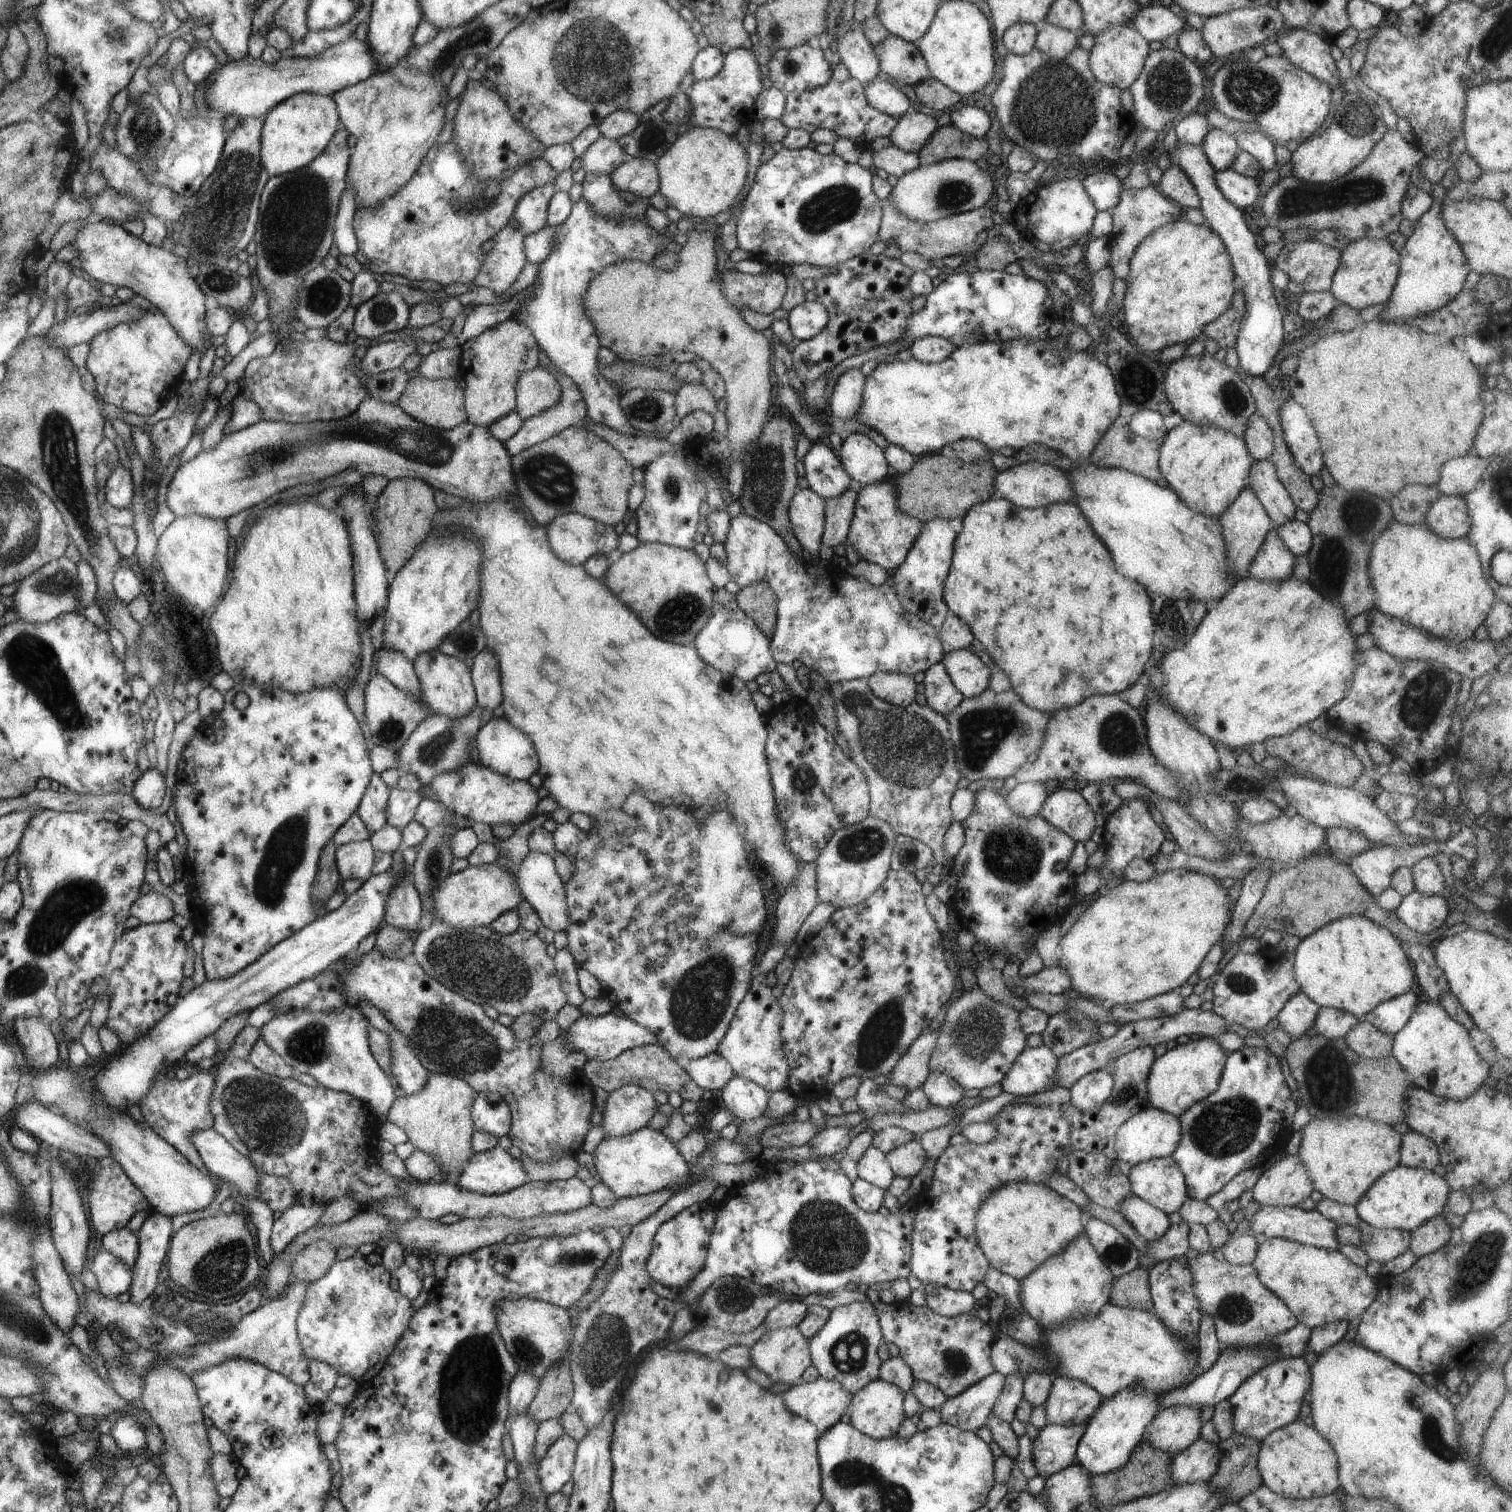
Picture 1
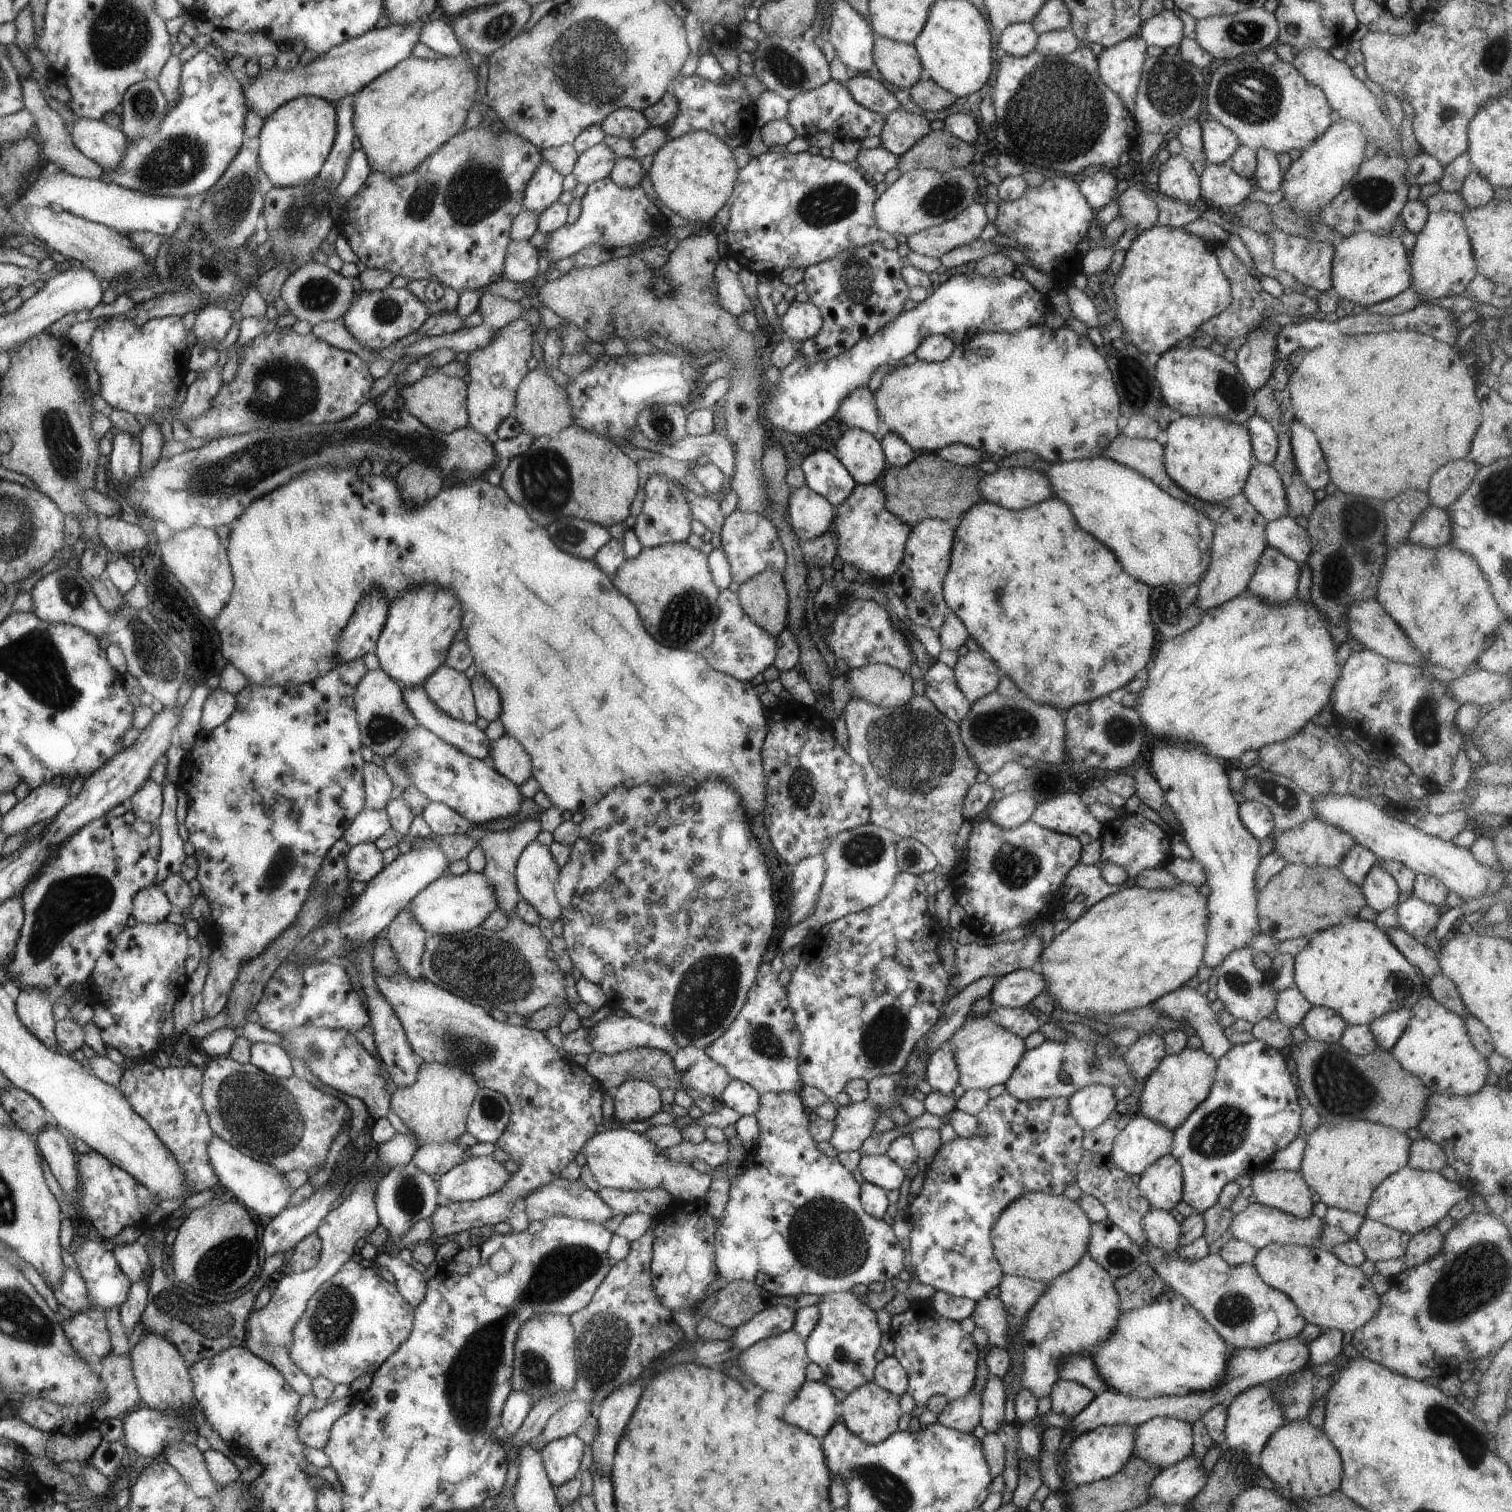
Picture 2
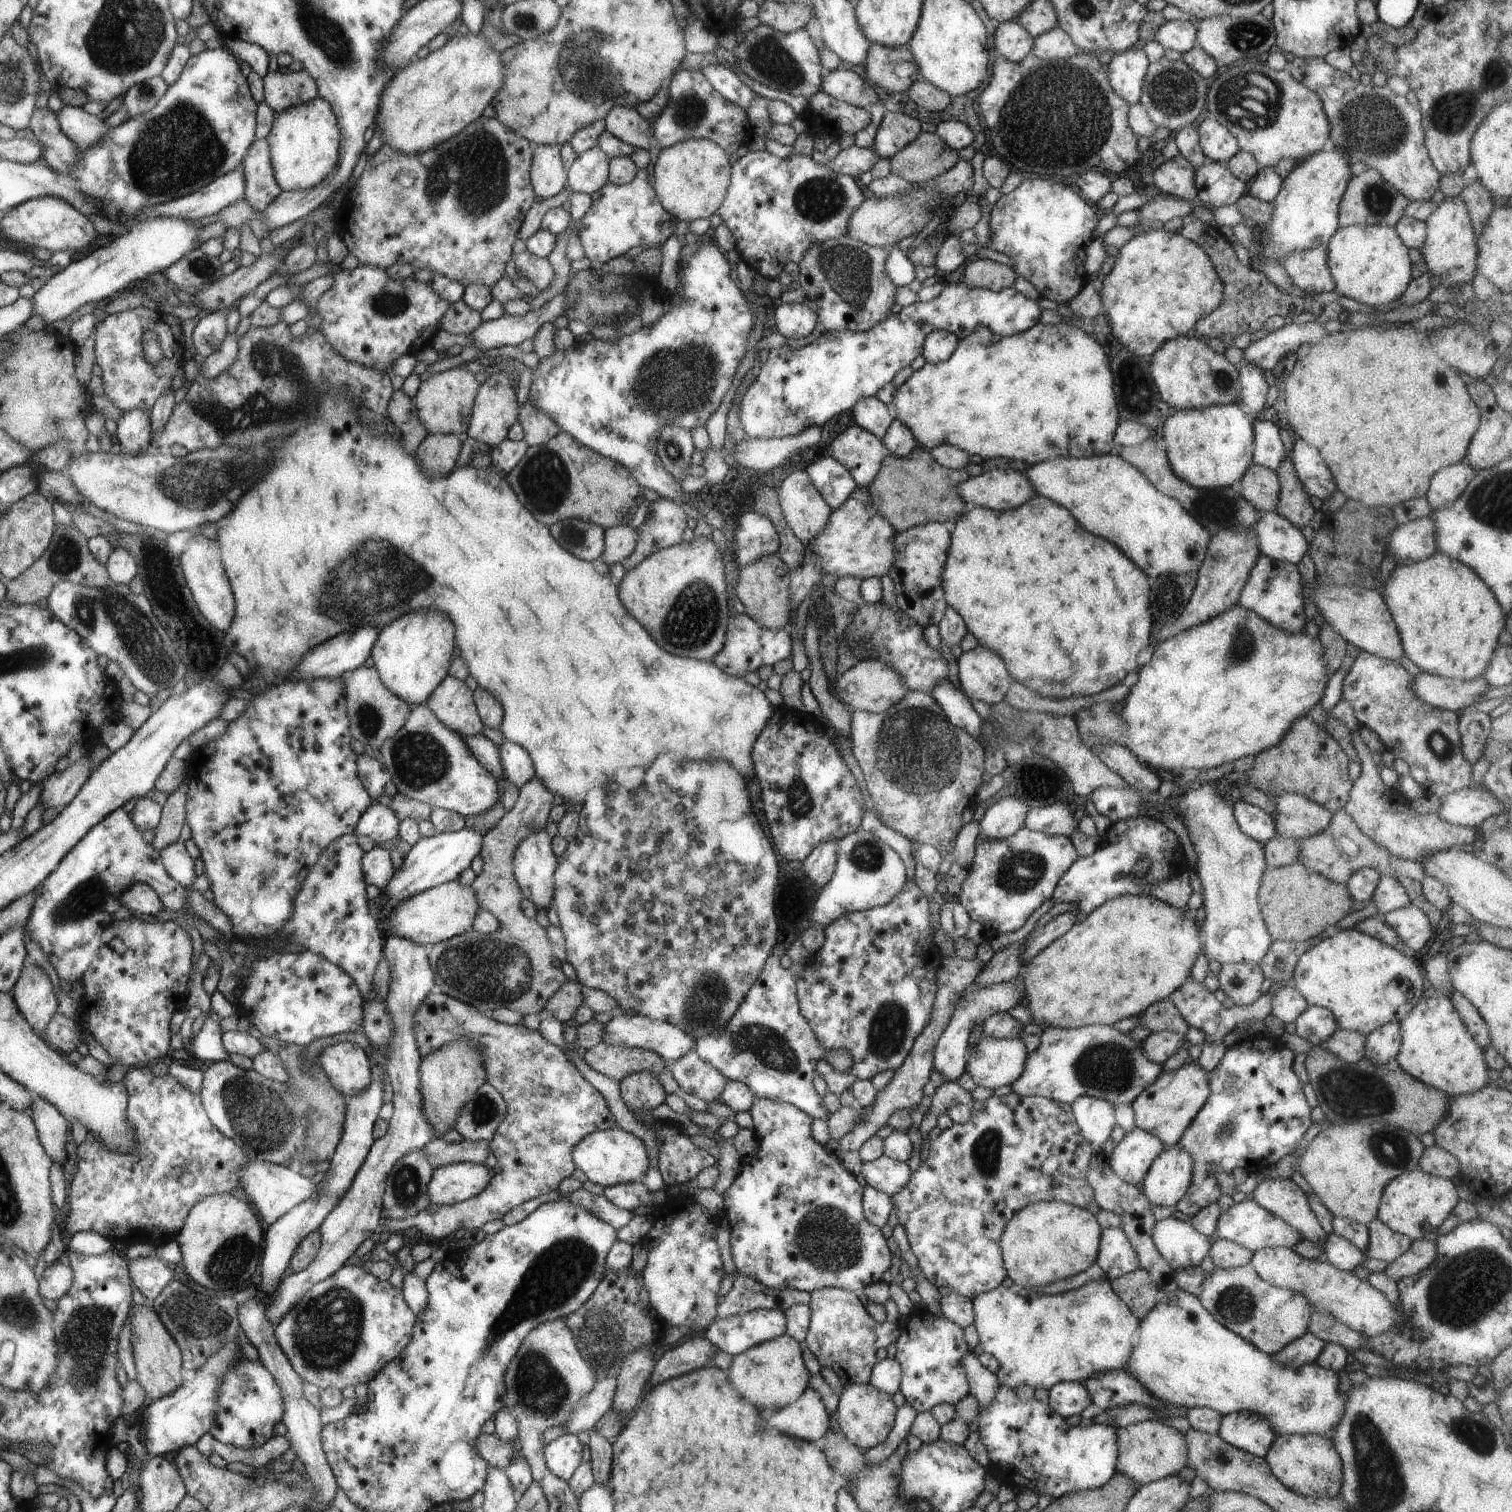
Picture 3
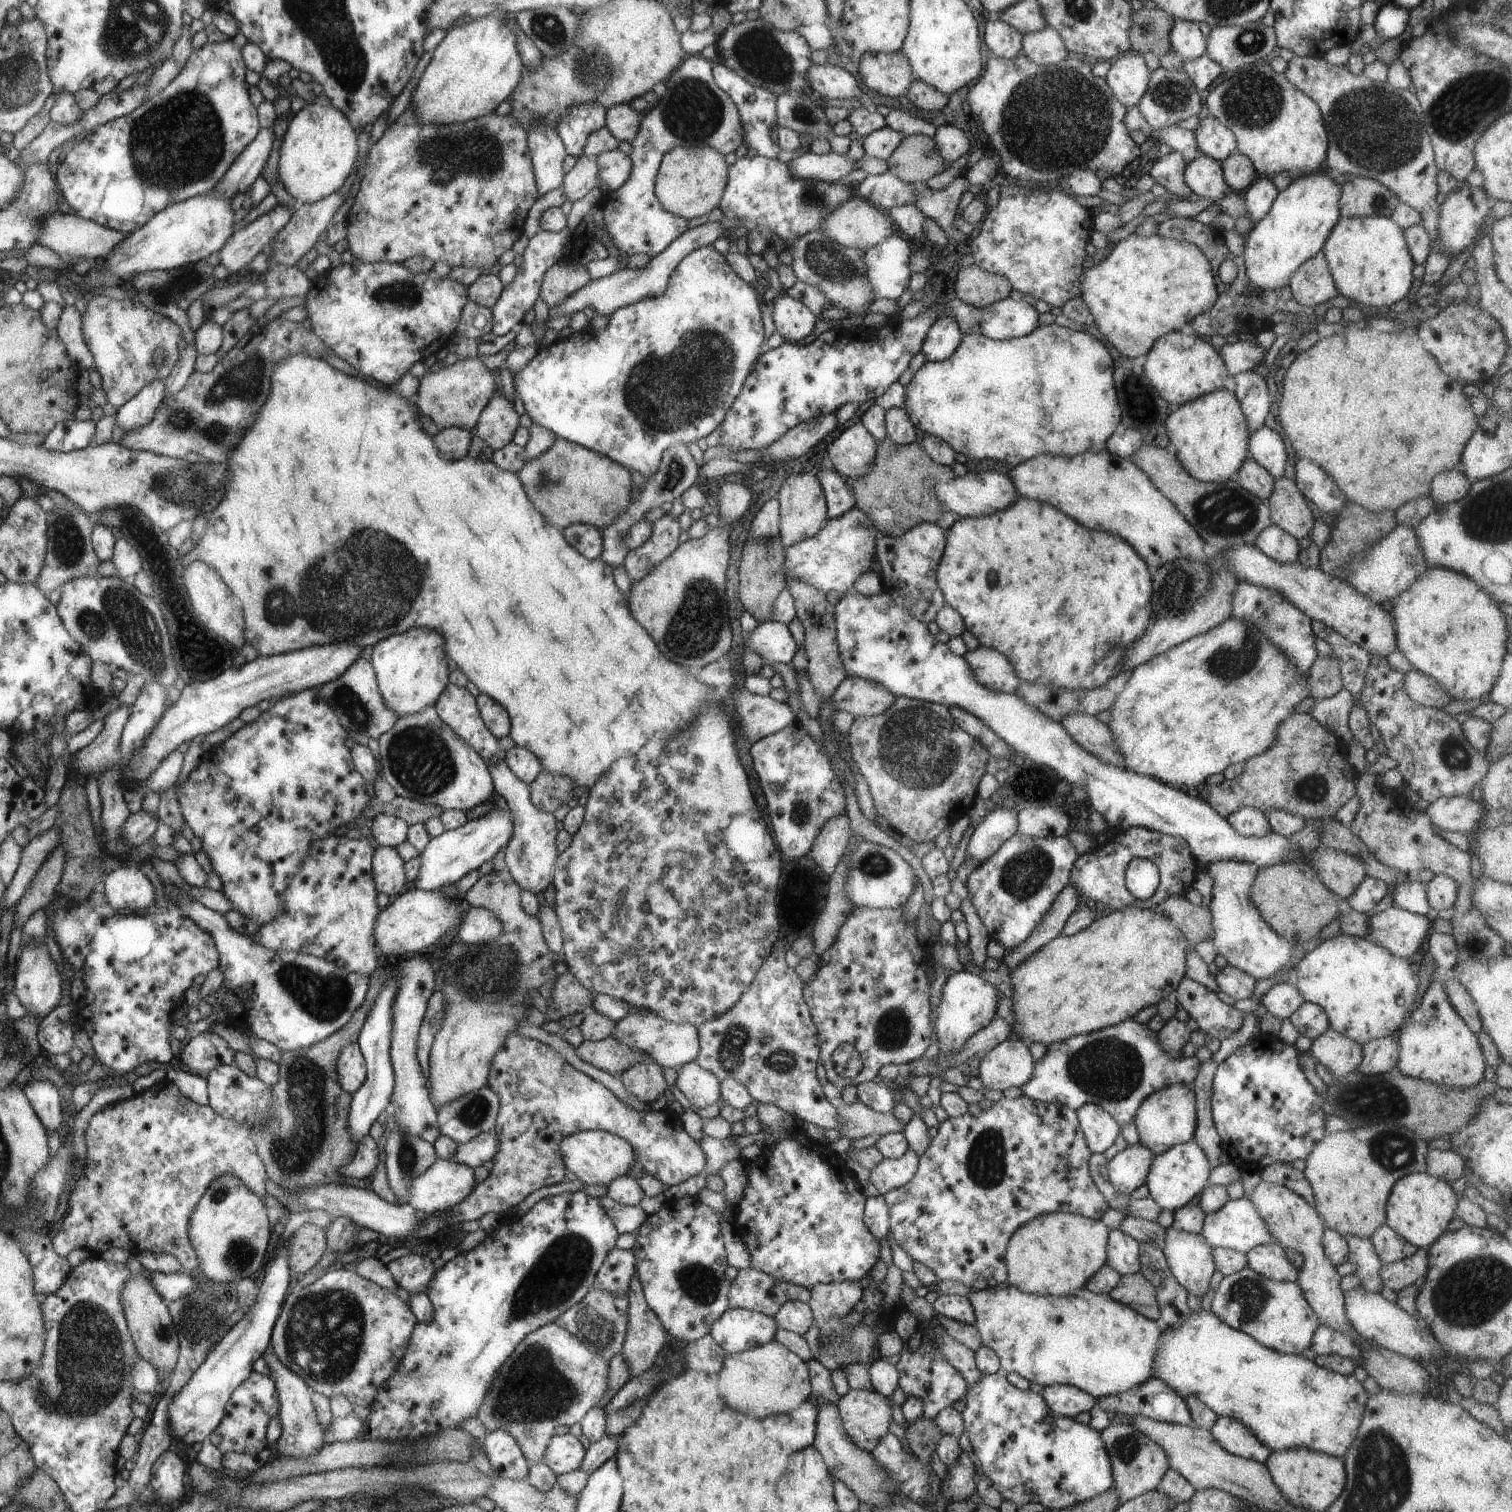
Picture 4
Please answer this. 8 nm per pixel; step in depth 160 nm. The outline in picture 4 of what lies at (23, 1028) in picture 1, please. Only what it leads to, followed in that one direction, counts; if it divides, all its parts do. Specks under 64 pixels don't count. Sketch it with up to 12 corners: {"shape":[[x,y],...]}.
{"shape":[[23,946],[12,993],[44,1019],[60,1005],[62,978],[48,946]]}

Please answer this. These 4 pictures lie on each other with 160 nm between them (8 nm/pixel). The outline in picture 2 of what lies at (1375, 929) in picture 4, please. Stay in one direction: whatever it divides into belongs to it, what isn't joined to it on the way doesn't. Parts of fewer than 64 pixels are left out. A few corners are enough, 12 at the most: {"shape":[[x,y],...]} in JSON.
{"shape":[[1413,896],[1400,902],[1400,929],[1414,938],[1437,928],[1438,906]]}

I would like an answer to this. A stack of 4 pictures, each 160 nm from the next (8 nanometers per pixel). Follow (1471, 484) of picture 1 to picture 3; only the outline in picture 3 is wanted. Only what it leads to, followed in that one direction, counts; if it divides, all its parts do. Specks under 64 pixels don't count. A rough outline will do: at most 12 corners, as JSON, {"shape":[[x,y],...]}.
{"shape":[[1465,461],[1441,468],[1425,497],[1434,511],[1449,506],[1477,474]]}

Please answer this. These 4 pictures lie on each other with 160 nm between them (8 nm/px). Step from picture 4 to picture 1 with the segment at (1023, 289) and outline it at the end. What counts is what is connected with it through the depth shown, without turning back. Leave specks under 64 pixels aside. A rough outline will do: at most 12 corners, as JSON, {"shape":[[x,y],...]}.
{"shape":[[1082,178],[1038,186],[1010,221],[1066,252],[1093,227]]}

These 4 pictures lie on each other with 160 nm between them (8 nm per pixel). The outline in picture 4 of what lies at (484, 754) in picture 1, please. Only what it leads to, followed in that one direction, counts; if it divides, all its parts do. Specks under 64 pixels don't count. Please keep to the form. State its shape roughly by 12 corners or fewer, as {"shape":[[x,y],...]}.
{"shape":[[517,745],[505,752],[516,778],[533,783],[544,770],[536,753]]}

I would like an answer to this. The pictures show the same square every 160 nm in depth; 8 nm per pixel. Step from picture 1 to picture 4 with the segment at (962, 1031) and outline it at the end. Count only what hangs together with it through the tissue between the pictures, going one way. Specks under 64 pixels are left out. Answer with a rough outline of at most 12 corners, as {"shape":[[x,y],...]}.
{"shape":[[1023,1040],[998,1044],[980,1062],[983,1088],[1004,1093],[1034,1076]]}

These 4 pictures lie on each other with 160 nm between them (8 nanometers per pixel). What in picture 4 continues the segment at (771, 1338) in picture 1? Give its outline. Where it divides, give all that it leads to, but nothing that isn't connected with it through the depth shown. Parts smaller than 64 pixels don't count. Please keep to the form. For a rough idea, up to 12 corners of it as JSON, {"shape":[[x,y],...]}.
{"shape":[[776,1340],[726,1354],[722,1400],[756,1418],[812,1394],[806,1362]]}

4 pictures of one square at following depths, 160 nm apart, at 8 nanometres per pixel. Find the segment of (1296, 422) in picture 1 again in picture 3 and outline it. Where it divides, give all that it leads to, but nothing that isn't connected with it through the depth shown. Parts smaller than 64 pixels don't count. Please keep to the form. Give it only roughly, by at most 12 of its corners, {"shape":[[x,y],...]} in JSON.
{"shape":[[1297,438],[1291,456],[1310,497],[1336,492],[1317,448]]}

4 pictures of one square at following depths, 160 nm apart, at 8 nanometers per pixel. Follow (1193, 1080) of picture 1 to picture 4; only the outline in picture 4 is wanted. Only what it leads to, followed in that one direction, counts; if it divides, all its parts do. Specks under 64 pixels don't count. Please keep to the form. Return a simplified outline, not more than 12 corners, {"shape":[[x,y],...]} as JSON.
{"shape":[[1174,1084],[1148,1096],[1134,1118],[1160,1155],[1193,1141],[1196,1096]]}

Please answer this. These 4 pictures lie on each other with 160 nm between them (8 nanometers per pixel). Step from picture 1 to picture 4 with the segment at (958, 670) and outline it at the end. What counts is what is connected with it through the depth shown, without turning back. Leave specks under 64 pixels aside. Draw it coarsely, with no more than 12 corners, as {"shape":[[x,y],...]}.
{"shape":[[980,645],[964,658],[990,690],[1012,694],[1022,684],[1012,664]]}

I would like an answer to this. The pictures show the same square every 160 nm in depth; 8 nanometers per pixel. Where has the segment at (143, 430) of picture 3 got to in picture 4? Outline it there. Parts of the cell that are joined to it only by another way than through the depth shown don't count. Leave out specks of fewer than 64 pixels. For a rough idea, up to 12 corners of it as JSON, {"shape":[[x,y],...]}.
{"shape":[[154,380],[117,409],[116,426],[148,424],[164,400],[166,380]]}

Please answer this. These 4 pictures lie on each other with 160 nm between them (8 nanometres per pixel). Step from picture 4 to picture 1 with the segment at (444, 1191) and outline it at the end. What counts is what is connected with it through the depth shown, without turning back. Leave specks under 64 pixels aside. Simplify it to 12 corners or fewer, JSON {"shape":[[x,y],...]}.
{"shape":[[498,1144],[474,1153],[457,1180],[470,1192],[499,1195],[529,1181],[521,1160]]}

